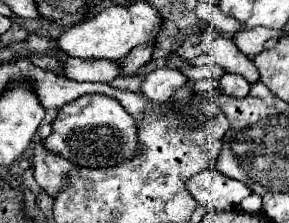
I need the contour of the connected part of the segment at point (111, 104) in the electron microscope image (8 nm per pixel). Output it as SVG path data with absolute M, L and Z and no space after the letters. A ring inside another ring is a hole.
M86 94L58 110L52 122L52 134L42 140L46 152L62 156L82 168L108 168L132 160L136 156L138 128L132 116L120 108L116 100L100 94Z

